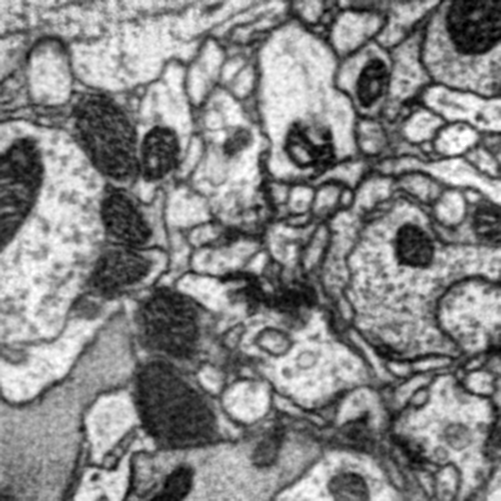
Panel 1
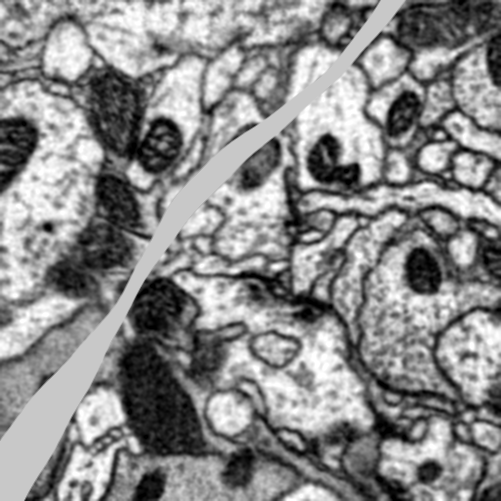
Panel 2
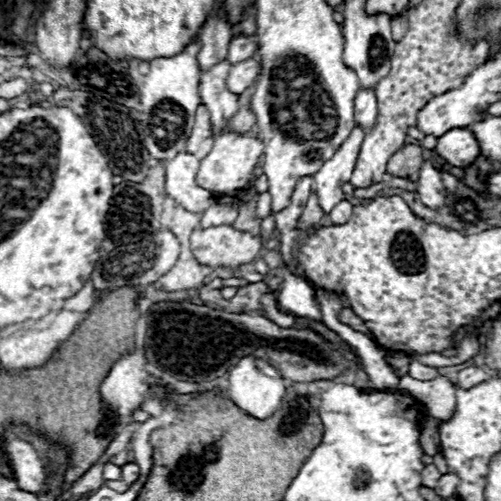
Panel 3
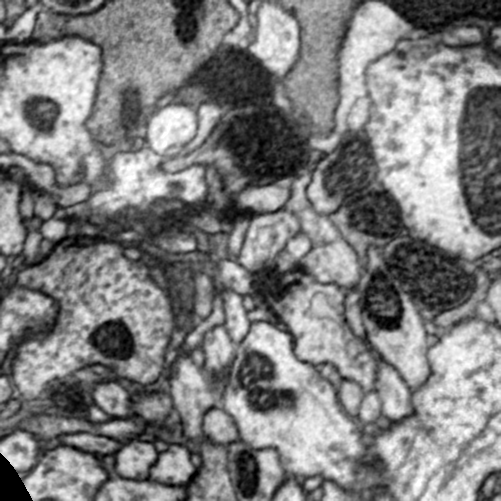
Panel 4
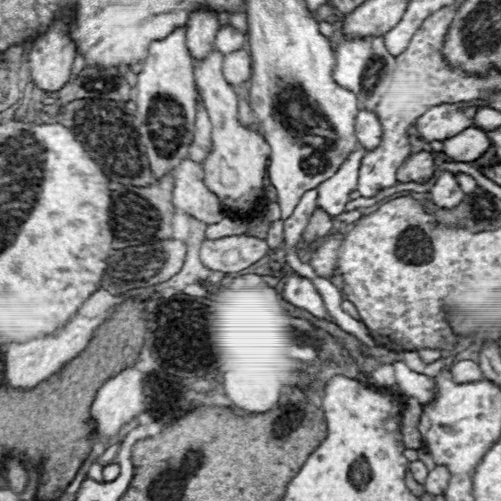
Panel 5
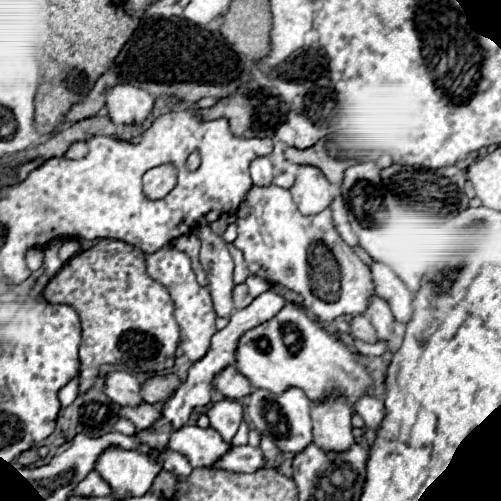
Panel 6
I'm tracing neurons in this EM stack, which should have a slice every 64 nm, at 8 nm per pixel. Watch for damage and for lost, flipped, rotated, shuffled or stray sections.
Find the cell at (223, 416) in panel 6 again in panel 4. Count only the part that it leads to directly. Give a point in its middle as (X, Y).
(174, 467)

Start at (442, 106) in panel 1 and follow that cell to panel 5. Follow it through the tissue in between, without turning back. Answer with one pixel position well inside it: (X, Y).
(488, 119)

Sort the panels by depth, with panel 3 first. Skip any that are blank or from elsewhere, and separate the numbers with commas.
3, 5, 4, 1, 2, 6

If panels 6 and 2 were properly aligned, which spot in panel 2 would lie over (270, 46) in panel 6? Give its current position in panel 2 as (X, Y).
(78, 322)

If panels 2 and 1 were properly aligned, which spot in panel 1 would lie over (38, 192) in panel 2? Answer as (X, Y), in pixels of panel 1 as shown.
(47, 231)

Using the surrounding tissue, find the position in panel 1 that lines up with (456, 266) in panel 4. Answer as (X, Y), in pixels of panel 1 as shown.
(82, 130)

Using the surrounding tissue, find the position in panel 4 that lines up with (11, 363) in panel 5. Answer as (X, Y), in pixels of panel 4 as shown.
(396, 24)

